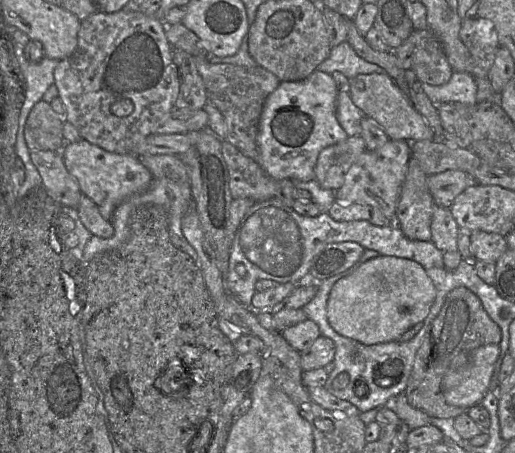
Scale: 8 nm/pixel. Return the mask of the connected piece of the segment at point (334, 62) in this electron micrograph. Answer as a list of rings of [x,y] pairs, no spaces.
[[[347,41],[331,48],[329,57],[317,69],[330,75],[337,71],[348,79],[361,74],[386,73],[382,67],[358,56]]]

